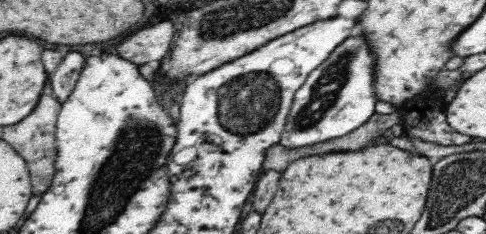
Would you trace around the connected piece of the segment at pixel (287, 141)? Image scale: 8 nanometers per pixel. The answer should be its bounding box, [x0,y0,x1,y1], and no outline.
[280,35,378,148]

